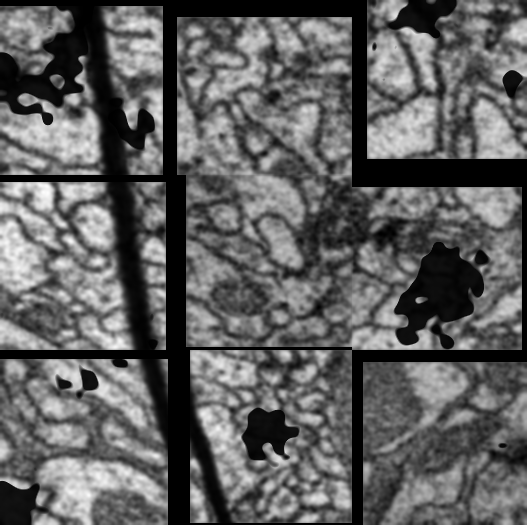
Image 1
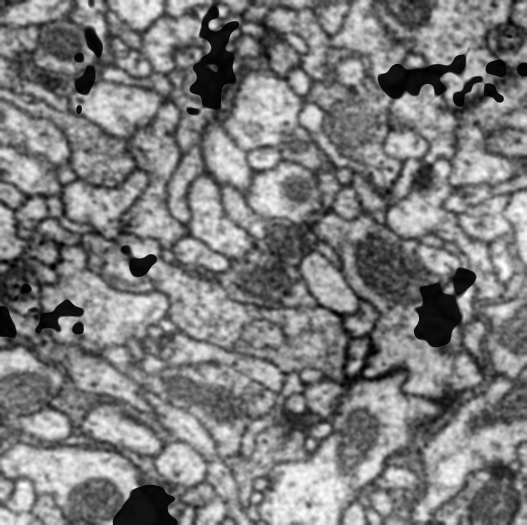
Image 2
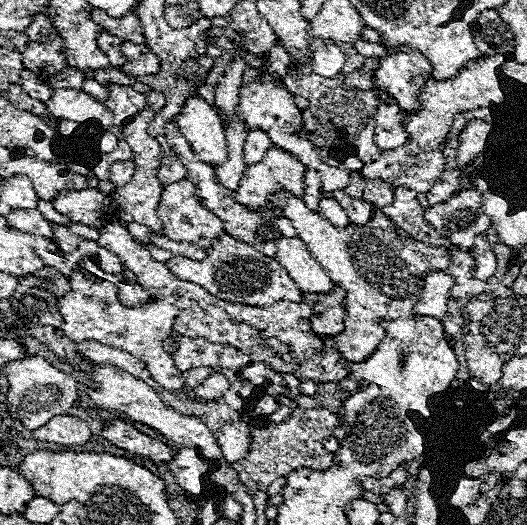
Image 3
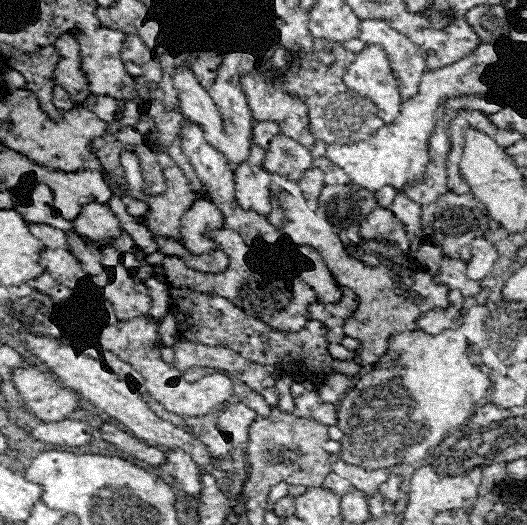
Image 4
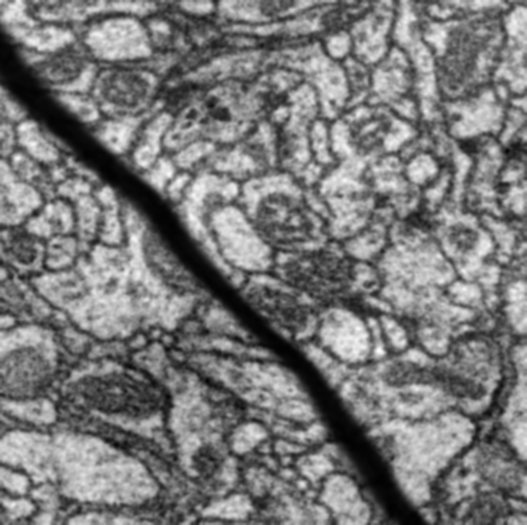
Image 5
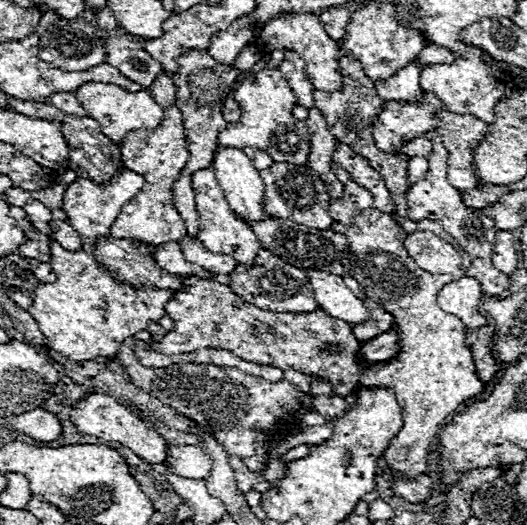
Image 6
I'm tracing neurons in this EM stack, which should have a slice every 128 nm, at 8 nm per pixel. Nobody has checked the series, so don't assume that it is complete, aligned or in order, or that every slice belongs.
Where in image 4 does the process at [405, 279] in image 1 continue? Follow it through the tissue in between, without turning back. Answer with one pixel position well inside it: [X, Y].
[382, 226]

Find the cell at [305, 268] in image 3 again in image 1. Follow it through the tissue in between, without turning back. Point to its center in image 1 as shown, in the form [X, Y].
[284, 247]

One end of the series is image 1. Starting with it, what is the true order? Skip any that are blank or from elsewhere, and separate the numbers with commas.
1, 4, 3, 2, 6, 5

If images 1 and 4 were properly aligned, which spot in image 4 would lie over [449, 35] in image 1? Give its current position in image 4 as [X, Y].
[430, 52]

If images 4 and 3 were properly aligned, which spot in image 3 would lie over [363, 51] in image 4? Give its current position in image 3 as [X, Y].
[360, 54]

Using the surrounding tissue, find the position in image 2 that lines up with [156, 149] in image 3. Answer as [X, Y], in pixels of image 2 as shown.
[171, 156]

